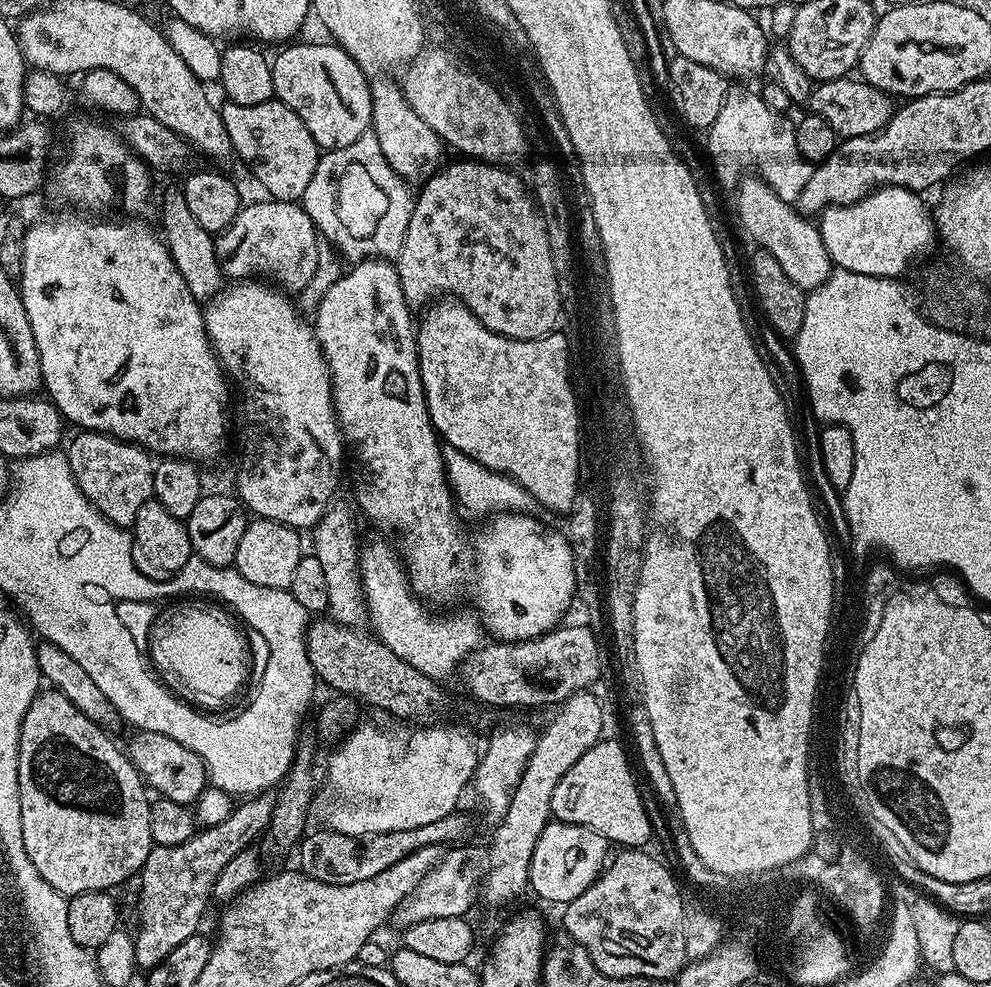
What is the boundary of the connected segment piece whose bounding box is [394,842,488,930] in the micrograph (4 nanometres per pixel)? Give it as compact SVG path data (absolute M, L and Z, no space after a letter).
M461 843L452 846L441 855L426 878L414 886L414 894L407 896L397 906L394 913L394 924L400 930L414 926L418 922L426 922L430 918L454 918L455 916L467 917L472 903L478 900L480 885L484 883L484 876L488 873L488 848L480 844Z

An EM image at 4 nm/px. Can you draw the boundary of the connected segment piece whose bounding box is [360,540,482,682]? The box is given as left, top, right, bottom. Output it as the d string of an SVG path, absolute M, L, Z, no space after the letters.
M376 540L373 544L365 543L360 550L360 581L364 583L364 601L368 604L368 620L372 624L371 631L384 643L387 648L394 650L398 658L410 662L414 670L426 674L431 680L444 682L448 675L459 669L460 663L465 660L469 652L481 647L482 625L479 615L472 612L452 612L449 616L431 616L427 612L425 601L421 600L412 591L408 583L408 573L398 555L397 549L392 548L384 540Z

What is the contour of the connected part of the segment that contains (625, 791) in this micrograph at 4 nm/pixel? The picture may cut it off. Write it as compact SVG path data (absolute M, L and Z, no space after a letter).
M601 738L554 786L554 798L550 798L552 815L564 824L586 826L608 839L609 845L621 849L643 849L647 840L653 839L650 818L639 797L638 776L628 765L628 756L616 740Z

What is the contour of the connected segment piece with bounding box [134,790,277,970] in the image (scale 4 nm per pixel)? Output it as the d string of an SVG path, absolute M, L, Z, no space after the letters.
M275 791L261 792L259 796L237 803L232 809L230 818L226 818L226 822L218 822L218 826L213 828L201 827L190 839L178 846L152 847L143 868L138 873L140 912L144 915L144 925L141 926L140 933L135 933L134 936L137 969L151 970L158 967L176 946L201 931L200 915L207 910L208 902L213 899L212 891L223 867L226 866L226 862L230 862L230 858L234 858L242 849L256 842L252 840L258 839L260 835L263 837L269 831L276 797Z

